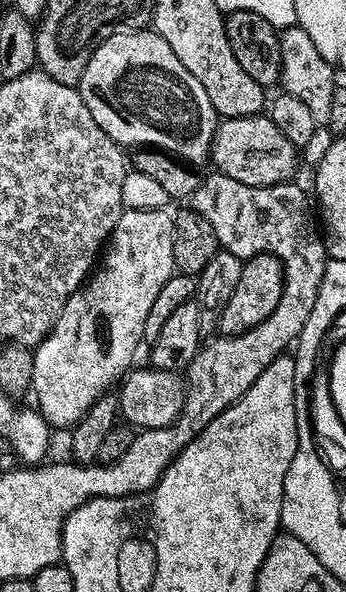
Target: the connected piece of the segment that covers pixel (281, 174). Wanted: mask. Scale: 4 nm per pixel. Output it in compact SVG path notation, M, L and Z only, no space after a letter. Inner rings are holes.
M259 113L218 121L213 134L211 162L217 165L214 166L216 173L226 174L232 180L247 185L269 186L288 183L294 177L297 154L298 147L293 146L264 113Z

